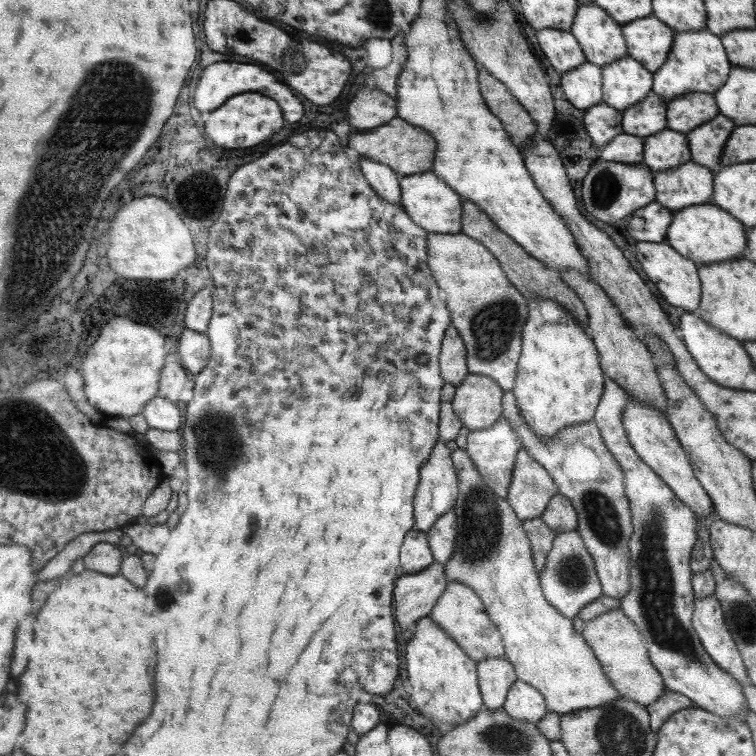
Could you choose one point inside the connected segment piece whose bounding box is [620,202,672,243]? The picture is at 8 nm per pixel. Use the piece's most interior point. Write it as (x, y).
(657, 220)

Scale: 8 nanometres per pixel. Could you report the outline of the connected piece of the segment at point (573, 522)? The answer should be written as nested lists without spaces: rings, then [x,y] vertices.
[[[563,494],[555,495],[551,499],[547,510],[543,512],[541,519],[555,531],[555,534],[563,532],[576,531],[579,526],[579,515],[576,512],[575,505]]]

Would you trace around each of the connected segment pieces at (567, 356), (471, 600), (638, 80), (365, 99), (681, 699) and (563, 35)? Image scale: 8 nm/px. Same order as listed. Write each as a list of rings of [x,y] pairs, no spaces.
[[[532,298],[532,301],[528,301],[528,309],[530,314],[523,329],[523,350],[519,359],[518,378],[511,391],[515,393],[524,423],[531,426],[536,437],[546,441],[559,435],[564,428],[587,423],[595,418],[595,410],[602,399],[606,377],[599,351],[591,336],[560,302],[550,298]]]
[[[448,582],[447,588],[438,600],[430,618],[440,625],[467,653],[473,661],[483,661],[506,656],[506,645],[500,636],[499,627],[491,619],[475,589],[460,582]]]
[[[628,54],[603,68],[603,102],[621,112],[647,99],[654,90],[654,73]]]
[[[377,87],[361,89],[348,104],[348,124],[356,131],[371,131],[398,116],[396,98]]]
[[[665,690],[655,703],[645,706],[649,712],[650,727],[659,737],[659,729],[675,712],[683,708],[696,707],[696,704],[684,695]]]
[[[543,28],[537,31],[538,44],[559,74],[574,71],[587,62],[583,47],[570,31]]]

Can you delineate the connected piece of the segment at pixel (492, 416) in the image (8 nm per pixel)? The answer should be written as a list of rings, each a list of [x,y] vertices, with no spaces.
[[[470,374],[456,387],[453,411],[471,431],[490,428],[503,414],[503,388],[492,378]]]

